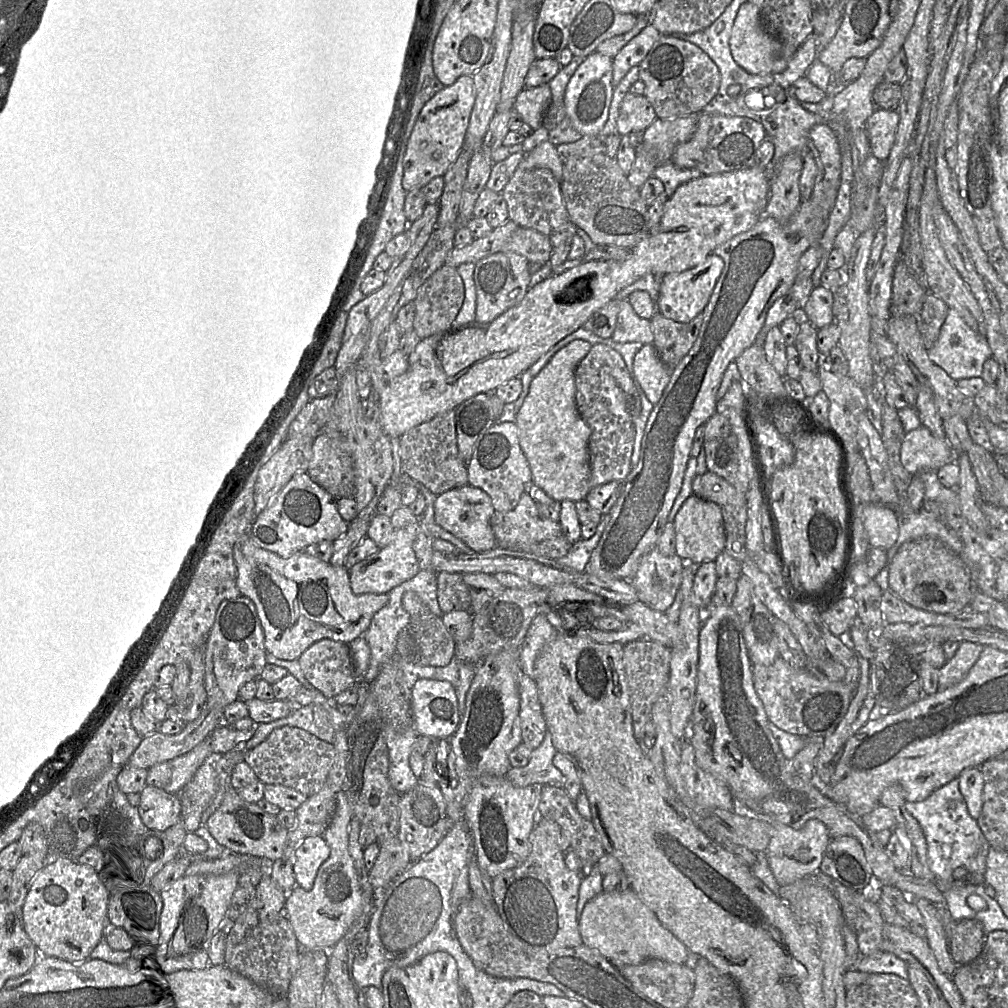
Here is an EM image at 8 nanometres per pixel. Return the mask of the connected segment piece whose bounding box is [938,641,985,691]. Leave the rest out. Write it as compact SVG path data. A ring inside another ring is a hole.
M962 641L955 655L939 669L938 691L959 684L974 667L985 646Z

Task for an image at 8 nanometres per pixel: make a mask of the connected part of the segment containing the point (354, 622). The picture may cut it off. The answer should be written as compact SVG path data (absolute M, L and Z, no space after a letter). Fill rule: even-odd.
M243 538L235 544L233 556L237 568L237 588L255 605L264 633L265 649L278 659L297 660L306 649L322 639L349 644L363 635L374 615L389 600L388 594L355 595L350 585L349 569L344 565L333 566L304 552L282 558L258 547L249 538Z

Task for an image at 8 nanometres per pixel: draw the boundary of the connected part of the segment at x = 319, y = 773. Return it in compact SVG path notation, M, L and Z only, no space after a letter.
M282 726L274 729L258 746L244 754L245 761L264 784L293 788L307 797L318 793L333 766L335 748L332 743L298 727Z

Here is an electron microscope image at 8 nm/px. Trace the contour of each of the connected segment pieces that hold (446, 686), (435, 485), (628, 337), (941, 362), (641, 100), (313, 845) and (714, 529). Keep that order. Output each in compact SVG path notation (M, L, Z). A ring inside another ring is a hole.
M419 679L410 701L413 726L420 735L450 739L459 726L458 699L448 681Z
M454 410L412 428L399 439L402 472L420 487L439 495L468 484L467 466L461 460L457 447Z
M627 299L621 301L611 338L617 343L639 342L643 345L652 345L654 341L650 321L640 318Z
M952 308L948 310L938 340L927 353L929 360L942 368L955 381L981 377L984 362L992 358L991 348L984 335L971 328Z
M629 91L620 106L617 128L621 136L632 131L644 131L657 118L654 107L645 95L637 95Z
M319 836L304 839L295 851L293 872L295 881L305 890L310 890L320 866L328 859L330 847Z
M691 495L677 512L673 528L675 533L675 554L685 563L702 564L714 561L725 551L726 533L721 509L713 502Z

